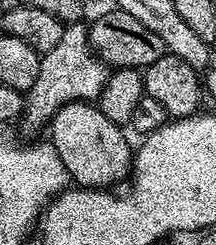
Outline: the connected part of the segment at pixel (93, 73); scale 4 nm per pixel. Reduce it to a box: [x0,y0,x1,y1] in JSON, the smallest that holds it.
[22,22,110,127]

